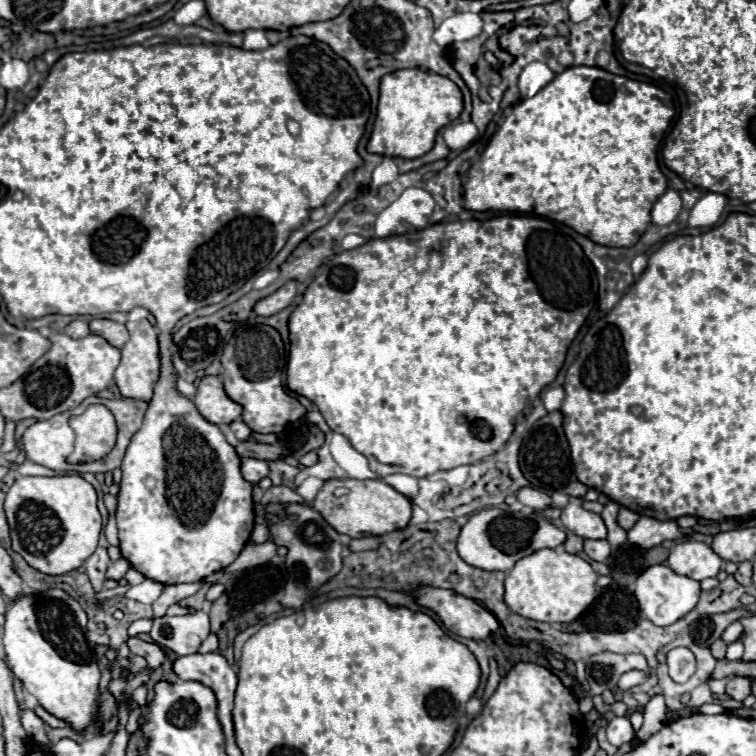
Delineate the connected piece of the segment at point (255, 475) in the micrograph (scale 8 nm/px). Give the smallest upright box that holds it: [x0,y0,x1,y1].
[240,459,268,483]

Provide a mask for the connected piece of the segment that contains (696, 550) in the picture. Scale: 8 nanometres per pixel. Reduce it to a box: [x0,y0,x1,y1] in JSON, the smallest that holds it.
[668,541,722,581]

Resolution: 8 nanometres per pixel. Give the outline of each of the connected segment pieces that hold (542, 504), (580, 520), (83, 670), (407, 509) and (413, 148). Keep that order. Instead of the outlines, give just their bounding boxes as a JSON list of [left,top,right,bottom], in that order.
[[516,487,552,509],[560,499,606,539],[2,589,102,733],[314,479,412,537],[368,69,462,159]]

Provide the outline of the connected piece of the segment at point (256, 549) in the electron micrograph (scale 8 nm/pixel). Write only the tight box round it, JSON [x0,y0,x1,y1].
[224,541,276,573]

